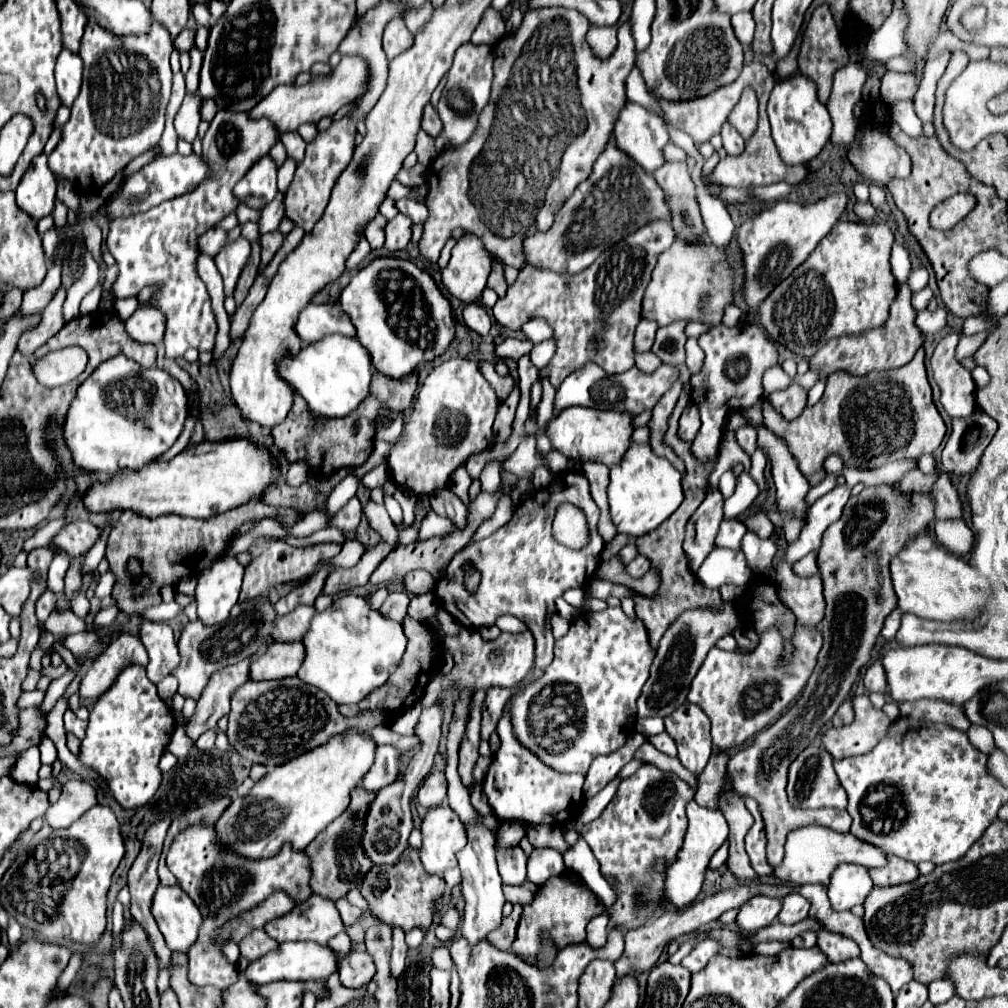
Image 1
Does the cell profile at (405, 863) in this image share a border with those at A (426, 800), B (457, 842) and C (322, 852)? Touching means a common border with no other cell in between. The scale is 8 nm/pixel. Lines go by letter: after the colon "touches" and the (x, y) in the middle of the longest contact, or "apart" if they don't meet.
A: apart
B: touches (425, 868)
C: touches (365, 875)

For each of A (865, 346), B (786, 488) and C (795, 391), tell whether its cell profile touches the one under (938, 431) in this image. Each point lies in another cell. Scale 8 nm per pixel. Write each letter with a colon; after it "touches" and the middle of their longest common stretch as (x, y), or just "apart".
A: touches (875, 370)
B: touches (790, 451)
C: touches (781, 413)

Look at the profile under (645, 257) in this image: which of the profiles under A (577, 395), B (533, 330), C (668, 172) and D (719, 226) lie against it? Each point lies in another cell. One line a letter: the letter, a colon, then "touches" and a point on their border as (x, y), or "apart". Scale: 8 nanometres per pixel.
A: touches (599, 366)
B: touches (541, 318)
C: touches (673, 228)
D: apart

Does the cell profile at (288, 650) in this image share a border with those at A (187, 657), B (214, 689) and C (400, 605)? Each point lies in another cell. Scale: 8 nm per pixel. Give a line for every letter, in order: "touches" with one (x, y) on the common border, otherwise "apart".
A: touches (287, 641)
B: touches (257, 659)
C: apart

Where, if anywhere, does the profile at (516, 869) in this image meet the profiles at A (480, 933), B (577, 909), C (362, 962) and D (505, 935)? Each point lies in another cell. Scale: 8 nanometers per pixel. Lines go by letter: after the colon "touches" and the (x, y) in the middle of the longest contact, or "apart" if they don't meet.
A: touches (498, 869)
B: apart
C: apart
D: apart

